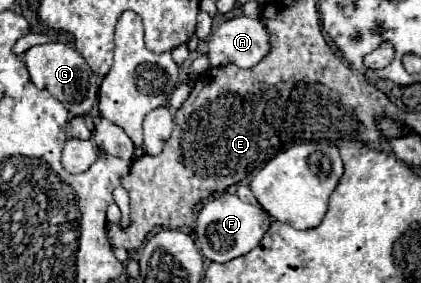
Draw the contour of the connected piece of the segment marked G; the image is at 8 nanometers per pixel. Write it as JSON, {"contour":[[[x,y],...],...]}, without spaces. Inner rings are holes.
{"contour":[[[62,42],[32,46],[24,54],[24,64],[30,72],[30,80],[36,88],[46,88],[54,98],[58,98],[72,116],[86,116],[92,104],[98,100],[98,88],[102,78],[90,70],[82,54]]]}

